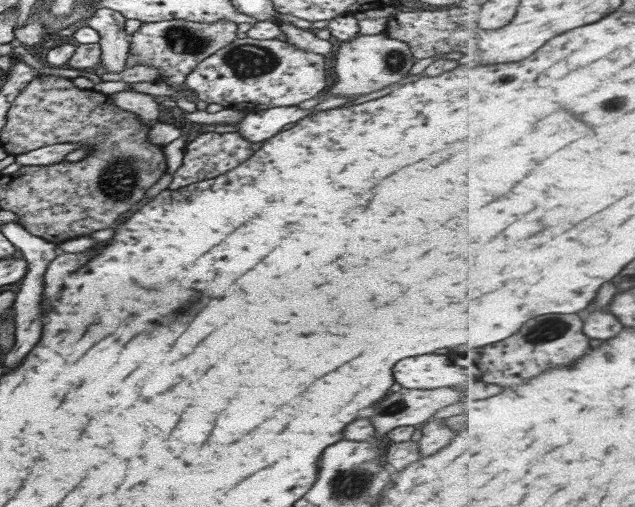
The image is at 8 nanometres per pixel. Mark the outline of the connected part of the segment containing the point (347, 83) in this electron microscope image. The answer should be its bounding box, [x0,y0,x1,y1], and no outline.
[327,32,414,99]

